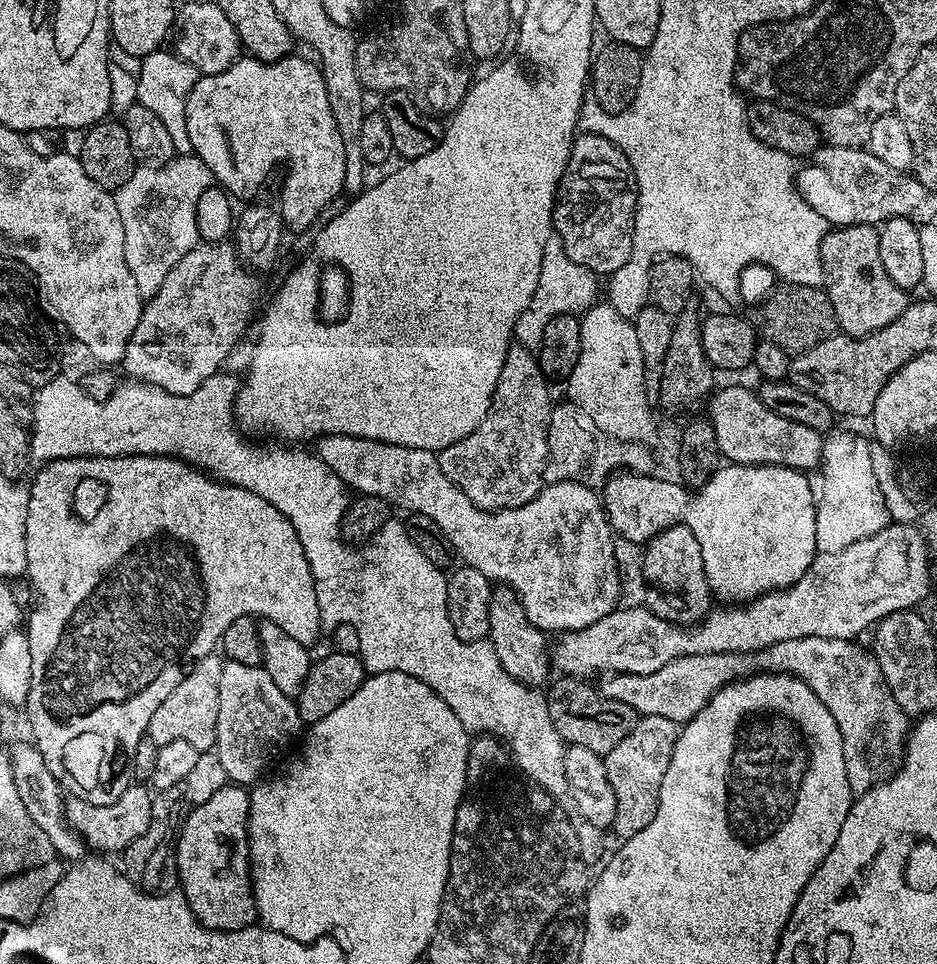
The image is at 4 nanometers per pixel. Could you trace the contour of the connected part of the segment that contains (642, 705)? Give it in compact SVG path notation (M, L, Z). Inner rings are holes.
M786 638L786 642L774 642L765 648L754 652L723 652L722 654L690 654L678 658L674 662L666 662L662 670L654 670L654 674L626 674L625 672L613 672L605 675L598 687L606 698L614 698L618 702L626 702L640 716L657 716L658 718L670 718L677 726L683 726L689 720L693 720L708 705L708 699L715 692L727 688L729 683L753 674L761 672L787 672L797 676L834 714L834 722L838 722L838 730L842 730L842 754L846 762L846 778L850 778L850 786L853 793L868 792L876 787L881 780L889 775L888 760L901 755L902 738L910 732L910 718L898 706L894 700L894 694L890 692L890 686L886 684L886 678L882 676L882 670L878 666L875 656L867 647L859 648L859 643L850 640L835 640L834 638Z

